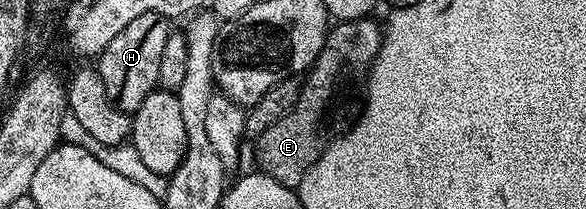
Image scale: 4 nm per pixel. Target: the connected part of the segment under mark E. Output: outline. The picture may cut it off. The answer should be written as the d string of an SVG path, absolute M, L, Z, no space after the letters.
M370 17L347 19L335 22L329 28L326 44L322 46L322 52L319 53L318 60L314 62L314 66L310 68L305 76L305 79L307 78L306 83L304 79L301 84L296 105L292 105L292 109L288 113L284 113L284 117L280 117L280 121L276 121L276 125L264 129L264 133L257 136L258 163L262 166L259 167L261 174L280 181L280 185L297 189L304 173L308 173L308 169L330 146L332 142L330 130L334 127L334 119L336 122L342 123L345 119L356 121L362 116L364 106L363 88L365 88L366 81L370 77L370 66L373 65L374 59L378 56L384 34L383 28L379 24L377 27L372 20L373 18Z

